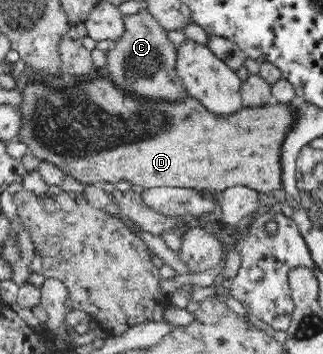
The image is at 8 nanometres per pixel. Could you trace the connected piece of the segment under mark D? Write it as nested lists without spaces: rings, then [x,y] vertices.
[[[97,77],[88,83],[80,83],[78,87],[68,90],[49,91],[45,87],[30,84],[22,93],[22,103],[18,106],[22,112],[22,127],[19,131],[19,139],[27,145],[28,151],[37,156],[41,161],[48,160],[53,162],[57,168],[60,168],[64,174],[71,174],[78,182],[83,184],[102,185],[108,182],[119,182],[119,180],[129,180],[131,184],[141,184],[145,188],[157,187],[179,187],[196,188],[205,190],[213,195],[219,195],[223,190],[233,186],[248,186],[259,192],[269,193],[273,190],[283,189],[283,165],[281,162],[282,146],[284,145],[287,133],[294,127],[298,119],[298,107],[293,103],[287,104],[269,104],[264,107],[247,108],[243,107],[236,113],[227,116],[219,116],[207,110],[197,99],[187,97],[184,101],[171,103],[171,101],[149,101],[145,97],[129,96],[125,94],[111,81]]]

